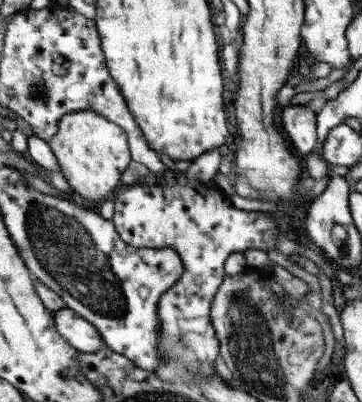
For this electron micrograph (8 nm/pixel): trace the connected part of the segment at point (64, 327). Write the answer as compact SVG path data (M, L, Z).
M59 308L54 311L56 328L79 352L97 353L105 345L99 330L74 309Z

